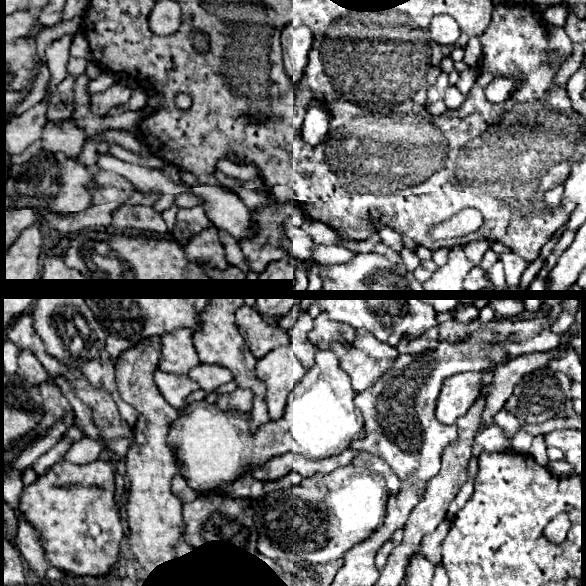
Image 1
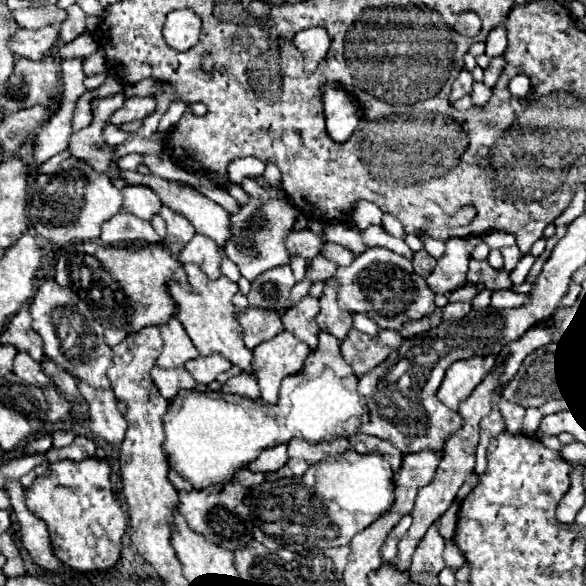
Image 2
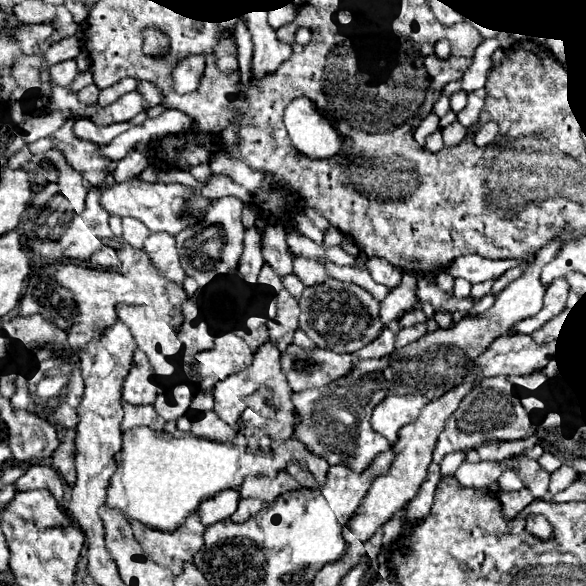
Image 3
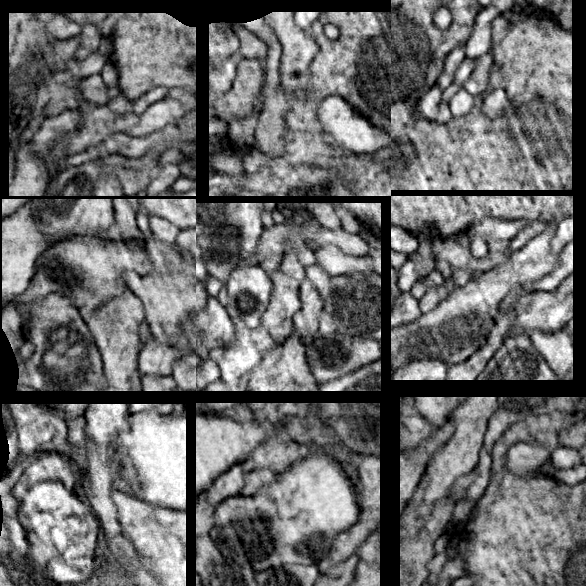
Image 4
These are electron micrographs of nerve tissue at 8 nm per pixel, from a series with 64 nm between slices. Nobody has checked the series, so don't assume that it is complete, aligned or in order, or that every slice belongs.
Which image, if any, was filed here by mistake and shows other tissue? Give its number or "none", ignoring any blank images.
none

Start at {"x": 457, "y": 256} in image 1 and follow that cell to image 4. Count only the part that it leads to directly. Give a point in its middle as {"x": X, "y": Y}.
{"x": 409, "y": 274}

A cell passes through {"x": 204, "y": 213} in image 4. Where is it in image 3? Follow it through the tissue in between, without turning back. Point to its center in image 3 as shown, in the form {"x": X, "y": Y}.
{"x": 163, "y": 208}

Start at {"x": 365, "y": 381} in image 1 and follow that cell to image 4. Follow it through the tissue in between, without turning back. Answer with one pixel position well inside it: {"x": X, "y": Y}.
{"x": 329, "y": 356}

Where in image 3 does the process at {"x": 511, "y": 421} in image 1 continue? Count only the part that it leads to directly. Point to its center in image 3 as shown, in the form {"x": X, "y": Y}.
{"x": 451, "y": 464}

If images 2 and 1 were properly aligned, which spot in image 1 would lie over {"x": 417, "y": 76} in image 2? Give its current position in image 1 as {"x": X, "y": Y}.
{"x": 394, "y": 82}

